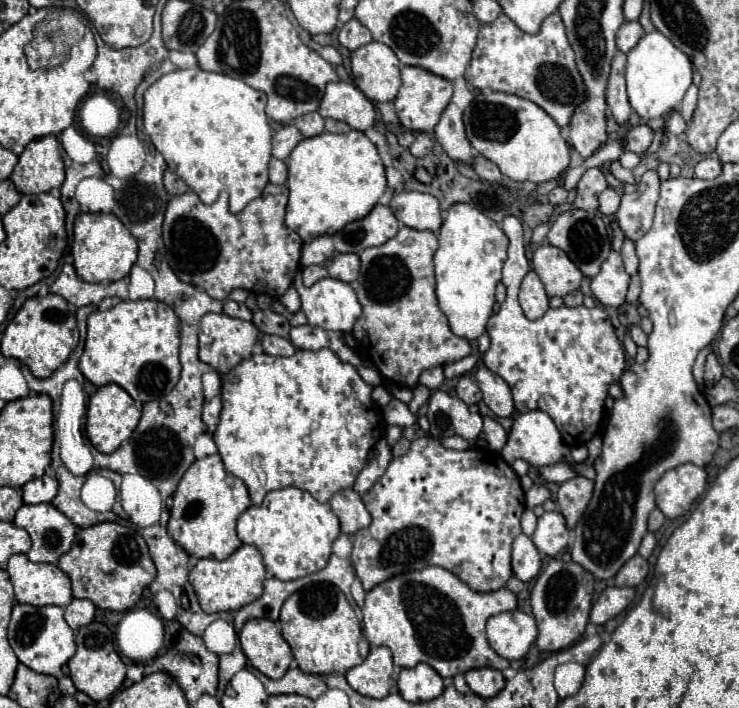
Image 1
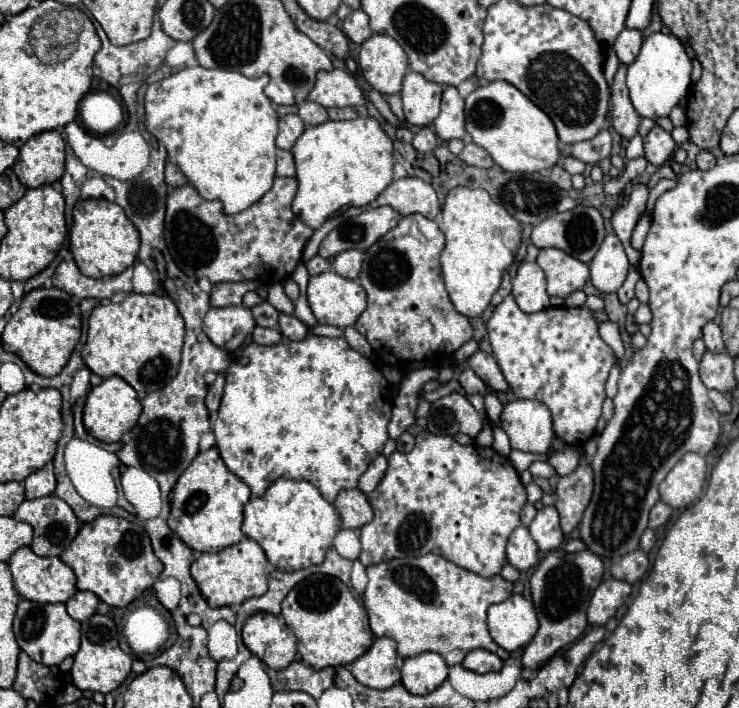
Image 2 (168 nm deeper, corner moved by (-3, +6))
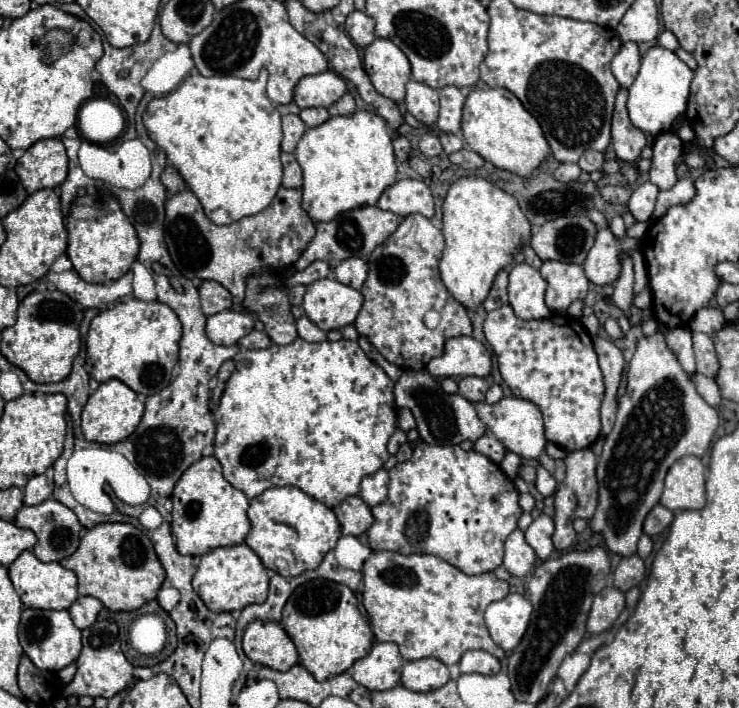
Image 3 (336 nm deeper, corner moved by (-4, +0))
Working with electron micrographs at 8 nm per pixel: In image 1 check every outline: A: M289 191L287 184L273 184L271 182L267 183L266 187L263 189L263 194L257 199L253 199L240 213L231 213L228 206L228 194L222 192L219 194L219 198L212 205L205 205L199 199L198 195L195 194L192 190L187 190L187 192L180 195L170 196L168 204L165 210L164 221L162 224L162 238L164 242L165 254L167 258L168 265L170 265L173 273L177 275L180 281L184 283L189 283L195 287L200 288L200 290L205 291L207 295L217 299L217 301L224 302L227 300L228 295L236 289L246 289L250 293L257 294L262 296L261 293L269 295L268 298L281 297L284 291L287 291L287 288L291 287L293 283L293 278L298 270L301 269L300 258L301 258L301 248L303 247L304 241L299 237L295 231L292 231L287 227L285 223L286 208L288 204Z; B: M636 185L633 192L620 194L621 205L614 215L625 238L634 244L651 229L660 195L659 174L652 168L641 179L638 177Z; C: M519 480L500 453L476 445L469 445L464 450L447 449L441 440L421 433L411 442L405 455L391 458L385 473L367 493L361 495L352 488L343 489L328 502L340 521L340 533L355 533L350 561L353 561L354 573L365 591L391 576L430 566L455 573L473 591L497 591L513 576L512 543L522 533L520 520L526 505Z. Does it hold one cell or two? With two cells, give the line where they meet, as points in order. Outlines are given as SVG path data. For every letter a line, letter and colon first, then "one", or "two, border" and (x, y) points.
A: one
B: one
C: two, border (362, 495), (362, 502), (371, 519), (367, 526), (360, 528), (355, 533)

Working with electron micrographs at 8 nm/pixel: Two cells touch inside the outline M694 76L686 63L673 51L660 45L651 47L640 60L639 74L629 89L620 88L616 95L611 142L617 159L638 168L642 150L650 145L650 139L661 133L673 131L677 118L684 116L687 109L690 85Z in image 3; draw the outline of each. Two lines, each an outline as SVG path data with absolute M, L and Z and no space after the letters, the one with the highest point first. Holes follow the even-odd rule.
M660 45L647 50L640 60L639 74L628 89L626 107L631 123L651 139L661 133L673 131L676 119L686 113L693 76L694 70L673 51Z
M620 88L611 122L611 145L619 162L631 163L638 168L642 150L650 145L650 139L631 123L626 107L627 98L628 89Z

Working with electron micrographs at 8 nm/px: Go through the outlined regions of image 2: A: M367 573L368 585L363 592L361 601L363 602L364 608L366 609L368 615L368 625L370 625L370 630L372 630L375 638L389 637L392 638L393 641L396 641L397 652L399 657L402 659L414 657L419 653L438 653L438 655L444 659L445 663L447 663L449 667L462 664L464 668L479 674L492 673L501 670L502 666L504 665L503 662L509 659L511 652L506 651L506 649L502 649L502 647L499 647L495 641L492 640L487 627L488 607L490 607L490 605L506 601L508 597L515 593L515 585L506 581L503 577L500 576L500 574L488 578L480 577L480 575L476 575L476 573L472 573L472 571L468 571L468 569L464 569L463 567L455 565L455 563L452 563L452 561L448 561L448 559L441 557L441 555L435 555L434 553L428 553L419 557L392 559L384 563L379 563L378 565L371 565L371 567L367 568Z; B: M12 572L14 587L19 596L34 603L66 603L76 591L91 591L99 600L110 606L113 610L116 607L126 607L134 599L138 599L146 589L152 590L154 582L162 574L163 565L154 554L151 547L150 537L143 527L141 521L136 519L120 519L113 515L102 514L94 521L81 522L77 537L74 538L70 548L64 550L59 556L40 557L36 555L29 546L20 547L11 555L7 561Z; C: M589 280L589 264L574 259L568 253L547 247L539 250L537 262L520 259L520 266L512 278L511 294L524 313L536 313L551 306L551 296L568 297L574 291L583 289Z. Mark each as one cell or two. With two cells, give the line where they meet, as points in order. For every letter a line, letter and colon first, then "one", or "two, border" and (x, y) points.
A: two, border (503, 661), (495, 653), (485, 648), (474, 648), (461, 663)
B: two, border (59, 555), (74, 573), (75, 585), (79, 589)
C: two, border (537, 262), (544, 273), (546, 291), (550, 296)

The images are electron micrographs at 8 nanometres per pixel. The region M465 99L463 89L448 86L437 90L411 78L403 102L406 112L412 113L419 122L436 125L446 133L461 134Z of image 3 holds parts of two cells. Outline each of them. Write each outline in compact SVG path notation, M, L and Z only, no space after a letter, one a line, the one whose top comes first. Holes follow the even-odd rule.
M415 78L409 79L404 97L406 112L412 113L425 125L436 125L440 111L439 90Z
M453 86L443 87L439 89L439 98L440 111L436 123L437 128L446 133L461 134L465 91Z

